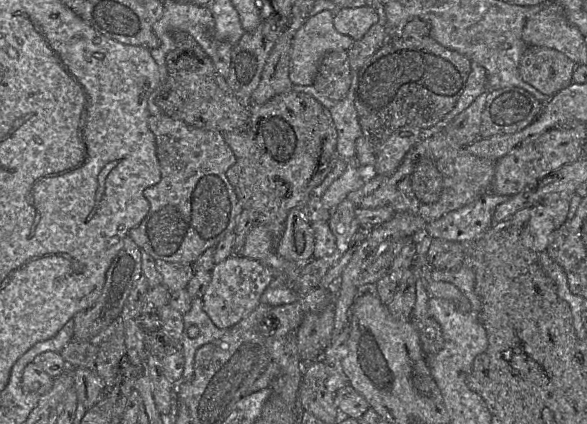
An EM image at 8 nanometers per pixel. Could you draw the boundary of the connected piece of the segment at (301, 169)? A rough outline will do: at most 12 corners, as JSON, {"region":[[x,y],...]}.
{"region":[[291,90],[222,132],[242,208],[277,244],[338,157],[329,110]]}

